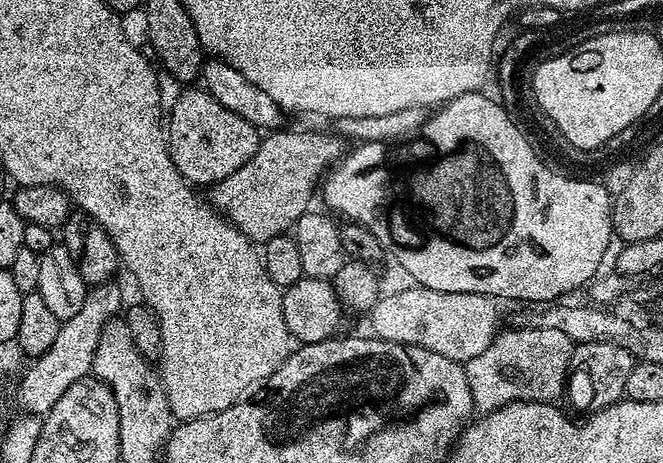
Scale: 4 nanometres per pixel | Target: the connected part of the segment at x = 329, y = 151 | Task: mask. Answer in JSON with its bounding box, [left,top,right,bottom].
[210,130,342,242]

